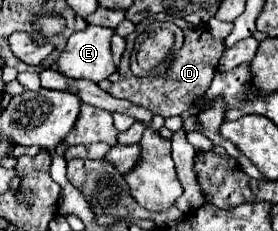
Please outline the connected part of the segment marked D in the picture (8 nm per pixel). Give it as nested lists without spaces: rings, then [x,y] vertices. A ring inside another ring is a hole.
[[[185,22],[181,28],[185,34],[185,42],[177,50],[173,60],[169,62],[169,70],[165,76],[153,76],[153,74],[143,76],[143,78],[133,76],[133,72],[129,70],[129,50],[125,50],[121,64],[119,64],[121,78],[107,90],[107,94],[115,96],[115,98],[125,98],[137,106],[145,106],[153,114],[161,114],[165,118],[187,112],[187,108],[191,108],[195,98],[201,96],[209,88],[209,84],[217,72],[217,62],[225,50],[225,42],[213,38],[205,26],[191,26]]]

